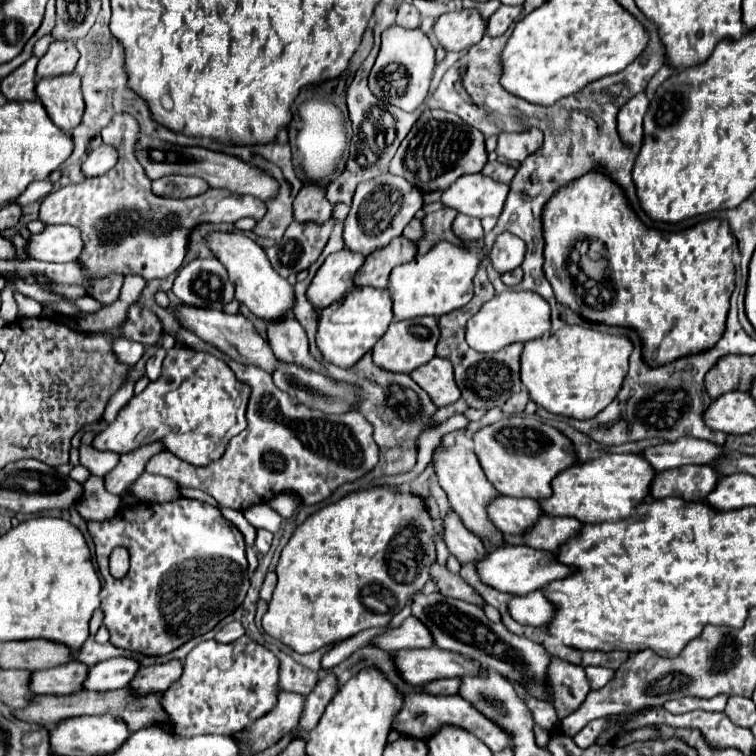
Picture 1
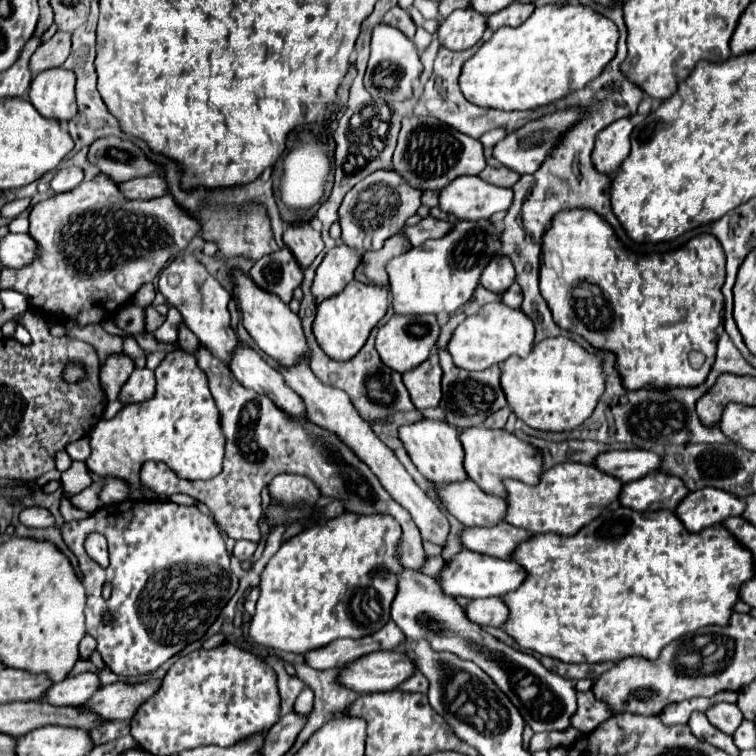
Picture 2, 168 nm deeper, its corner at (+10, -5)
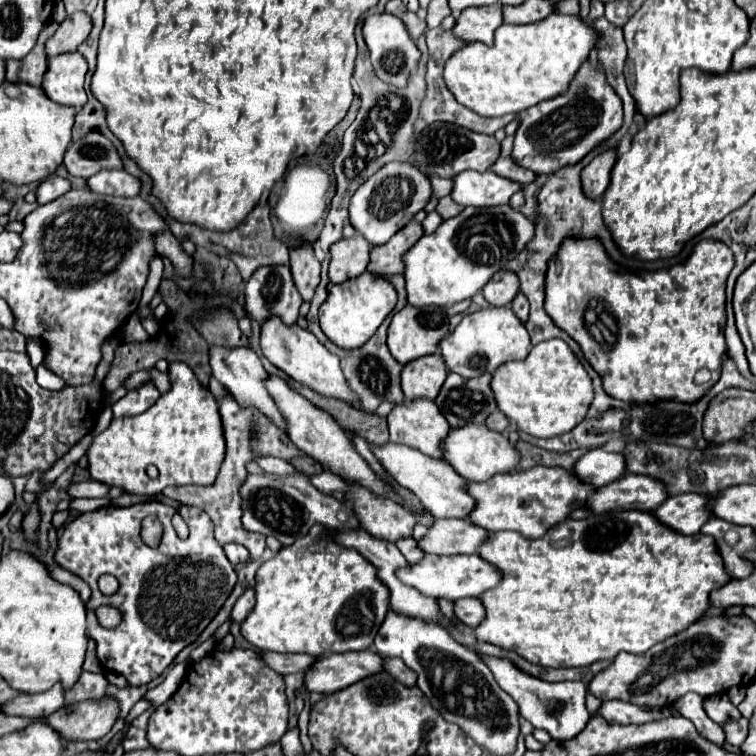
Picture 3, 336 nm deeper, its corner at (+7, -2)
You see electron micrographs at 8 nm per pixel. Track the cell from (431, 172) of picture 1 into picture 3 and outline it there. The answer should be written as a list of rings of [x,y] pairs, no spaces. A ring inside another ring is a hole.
[[[435,121],[433,125],[427,125],[421,131],[421,135],[415,135],[413,163],[427,177],[437,175],[437,177],[453,179],[457,173],[461,173],[465,169],[473,169],[473,171],[481,171],[481,173],[487,171],[493,165],[493,161],[499,157],[499,149],[501,149],[501,145],[495,141],[495,137],[457,127],[453,123]]]

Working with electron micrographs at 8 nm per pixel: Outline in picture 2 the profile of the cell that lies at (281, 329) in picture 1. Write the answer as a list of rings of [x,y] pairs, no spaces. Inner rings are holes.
[[[298,364],[298,368],[280,368],[286,384],[298,392],[298,396],[304,400],[306,408],[308,408],[308,418],[318,424],[320,428],[336,434],[380,480],[380,484],[384,486],[384,490],[402,506],[410,512],[414,524],[418,526],[420,534],[424,540],[430,540],[438,546],[446,544],[450,526],[448,526],[448,518],[444,516],[444,512],[436,506],[434,500],[430,500],[426,496],[426,492],[412,480],[412,476],[404,470],[404,466],[398,462],[398,458],[394,456],[394,452],[376,438],[376,434],[372,432],[370,424],[366,424],[366,420],[362,420],[356,412],[356,408],[350,404],[350,398],[346,396],[346,392],[338,392],[338,388],[330,388],[326,384],[322,384],[318,378],[314,378],[314,374],[308,368],[310,364]]]

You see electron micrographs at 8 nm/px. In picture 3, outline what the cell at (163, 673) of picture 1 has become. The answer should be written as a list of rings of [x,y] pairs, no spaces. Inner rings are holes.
[[[111,695],[101,699],[77,701],[49,715],[47,723],[61,733],[63,739],[101,739],[119,719],[119,701]]]

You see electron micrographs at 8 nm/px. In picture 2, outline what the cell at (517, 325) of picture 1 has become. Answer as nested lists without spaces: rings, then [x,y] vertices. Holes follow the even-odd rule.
[[[492,302],[482,306],[476,316],[468,316],[462,324],[458,324],[446,350],[450,352],[458,368],[478,372],[490,368],[492,364],[500,364],[510,356],[526,358],[532,350],[532,342],[534,342],[534,326],[530,324],[530,320],[526,320],[526,314],[508,308],[502,302]]]

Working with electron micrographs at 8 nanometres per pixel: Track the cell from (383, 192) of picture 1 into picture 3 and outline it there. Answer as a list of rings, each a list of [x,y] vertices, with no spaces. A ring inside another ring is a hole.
[[[393,161],[383,165],[375,175],[371,175],[353,195],[349,205],[349,223],[359,235],[363,235],[373,247],[383,245],[395,235],[403,225],[407,225],[417,211],[425,207],[431,197],[431,183],[413,163]]]

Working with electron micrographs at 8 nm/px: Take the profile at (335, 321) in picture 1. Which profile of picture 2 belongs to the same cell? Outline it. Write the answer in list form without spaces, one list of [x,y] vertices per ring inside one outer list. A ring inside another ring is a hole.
[[[354,280],[342,292],[318,304],[318,314],[314,320],[314,336],[322,346],[322,350],[332,360],[340,360],[340,362],[352,360],[366,344],[370,330],[382,320],[386,310],[388,310],[388,288],[360,284],[358,280]]]

